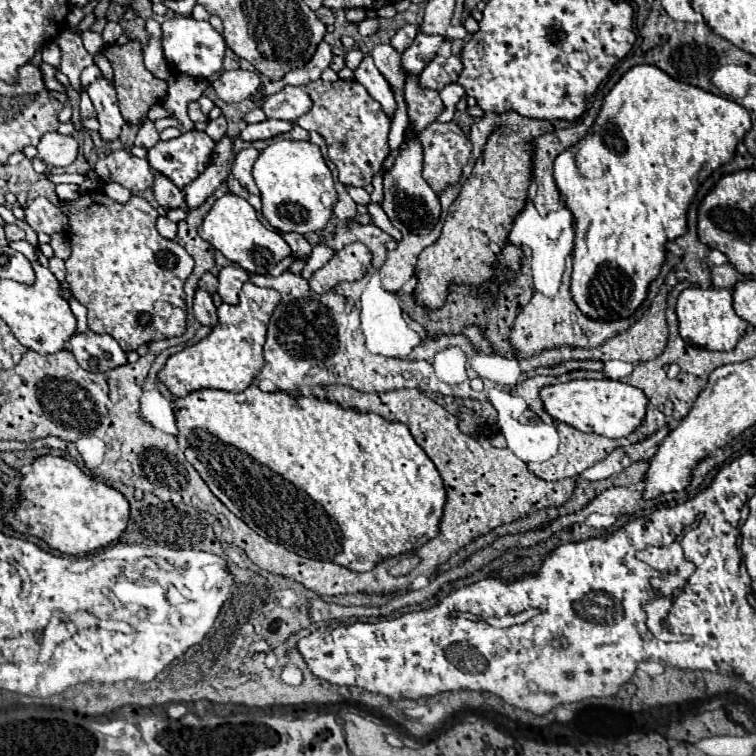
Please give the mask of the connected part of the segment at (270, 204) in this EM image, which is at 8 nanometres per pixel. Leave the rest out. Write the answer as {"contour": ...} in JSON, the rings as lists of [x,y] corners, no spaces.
{"contour":[[[272,142],[264,152],[260,152],[252,174],[256,186],[260,188],[262,214],[272,228],[278,228],[282,232],[306,234],[318,232],[330,222],[336,202],[336,188],[332,172],[326,166],[320,148],[312,142]]]}

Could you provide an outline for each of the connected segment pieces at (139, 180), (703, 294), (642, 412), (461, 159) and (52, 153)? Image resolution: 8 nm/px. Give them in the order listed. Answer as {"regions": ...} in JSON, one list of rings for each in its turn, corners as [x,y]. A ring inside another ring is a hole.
{"regions":[[[[116,150],[96,162],[96,174],[104,182],[118,182],[132,194],[150,190],[154,186],[156,172],[148,160],[132,156],[128,150]]],[[[686,288],[678,298],[676,314],[682,340],[710,350],[732,350],[748,328],[748,322],[732,308],[732,292],[722,288]]],[[[570,380],[564,384],[548,386],[540,392],[546,412],[556,422],[566,422],[582,432],[602,434],[606,438],[624,438],[634,432],[646,416],[648,398],[640,388],[620,380]]],[[[434,122],[420,132],[420,142],[422,142],[422,150],[424,150],[422,178],[430,184],[430,188],[436,194],[440,194],[448,186],[458,184],[458,180],[462,176],[462,168],[466,166],[466,162],[470,158],[470,152],[472,152],[472,144],[466,138],[466,134],[462,132],[462,128],[456,122],[446,122],[446,124]]],[[[50,132],[42,136],[36,146],[36,158],[48,166],[68,166],[78,156],[78,142],[72,136],[62,136],[58,132]]]]}

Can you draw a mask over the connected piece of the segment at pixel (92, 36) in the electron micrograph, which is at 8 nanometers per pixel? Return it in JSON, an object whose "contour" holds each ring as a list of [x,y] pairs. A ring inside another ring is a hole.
{"contour":[[[90,30],[82,32],[82,40],[88,44],[88,52],[90,52],[90,54],[96,54],[96,52],[100,52],[100,50],[104,48],[104,40],[102,40],[102,36],[96,34],[96,32],[90,32]]]}

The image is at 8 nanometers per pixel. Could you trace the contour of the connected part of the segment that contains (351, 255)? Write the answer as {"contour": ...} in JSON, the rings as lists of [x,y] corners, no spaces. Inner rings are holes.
{"contour":[[[352,242],[344,246],[340,252],[336,252],[328,264],[324,264],[320,270],[312,274],[310,288],[322,294],[332,290],[340,282],[360,280],[368,272],[370,262],[372,262],[372,252],[364,244]]]}

